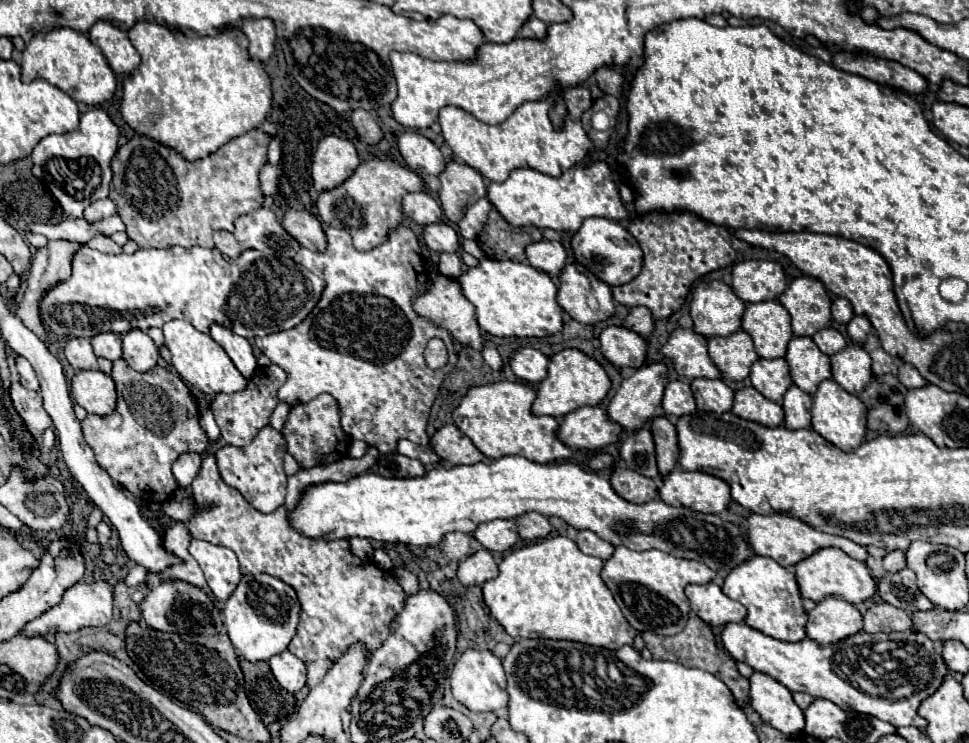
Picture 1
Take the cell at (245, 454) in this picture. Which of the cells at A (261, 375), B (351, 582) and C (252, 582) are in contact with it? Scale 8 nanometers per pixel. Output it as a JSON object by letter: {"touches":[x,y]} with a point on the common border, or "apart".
{"A":{"touches":[249,442]},"B":{"touches":[239,491]},"C":"apart"}

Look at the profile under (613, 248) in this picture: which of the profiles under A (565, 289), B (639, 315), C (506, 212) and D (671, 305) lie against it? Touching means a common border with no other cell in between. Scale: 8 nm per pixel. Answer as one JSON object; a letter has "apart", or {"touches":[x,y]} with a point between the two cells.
{"A":{"touches":[584,268]},"B":"apart","C":{"touches":[595,216]},"D":{"touches":[641,262]}}

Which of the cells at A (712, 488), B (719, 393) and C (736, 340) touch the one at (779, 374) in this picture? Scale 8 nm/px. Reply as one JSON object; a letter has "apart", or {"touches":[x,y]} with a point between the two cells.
{"A":"apart","B":"apart","C":{"touches":[750,368]}}

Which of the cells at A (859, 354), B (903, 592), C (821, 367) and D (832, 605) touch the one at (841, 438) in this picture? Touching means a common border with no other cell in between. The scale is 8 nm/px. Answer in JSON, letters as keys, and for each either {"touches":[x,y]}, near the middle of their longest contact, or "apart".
{"A":{"touches":[843,387]},"B":"apart","C":{"touches":[820,383]},"D":"apart"}

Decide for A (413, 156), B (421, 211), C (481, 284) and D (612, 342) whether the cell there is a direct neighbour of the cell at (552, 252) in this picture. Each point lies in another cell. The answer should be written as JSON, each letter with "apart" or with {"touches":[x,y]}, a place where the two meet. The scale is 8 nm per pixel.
{"A":"apart","B":"apart","C":{"touches":[540,270]},"D":"apart"}

